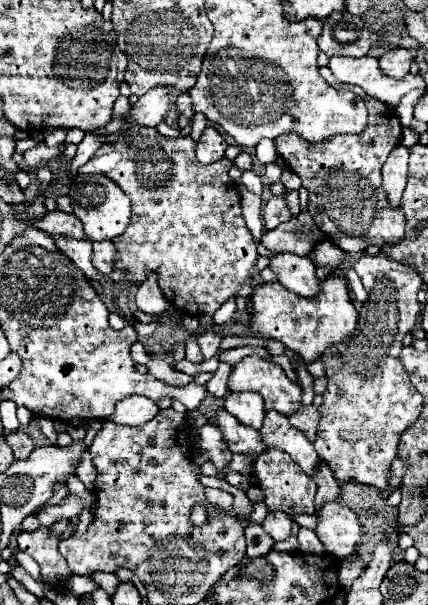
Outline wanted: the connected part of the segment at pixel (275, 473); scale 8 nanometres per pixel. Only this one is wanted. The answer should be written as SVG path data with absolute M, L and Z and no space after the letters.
M268 448L262 456L258 456L258 460L254 462L254 468L256 468L256 482L260 484L260 488L264 490L266 494L266 504L272 512L280 510L280 512L286 512L286 514L310 514L314 512L314 496L316 496L316 482L306 476L298 464L294 464L294 460L282 452L282 450L276 450L276 448Z

